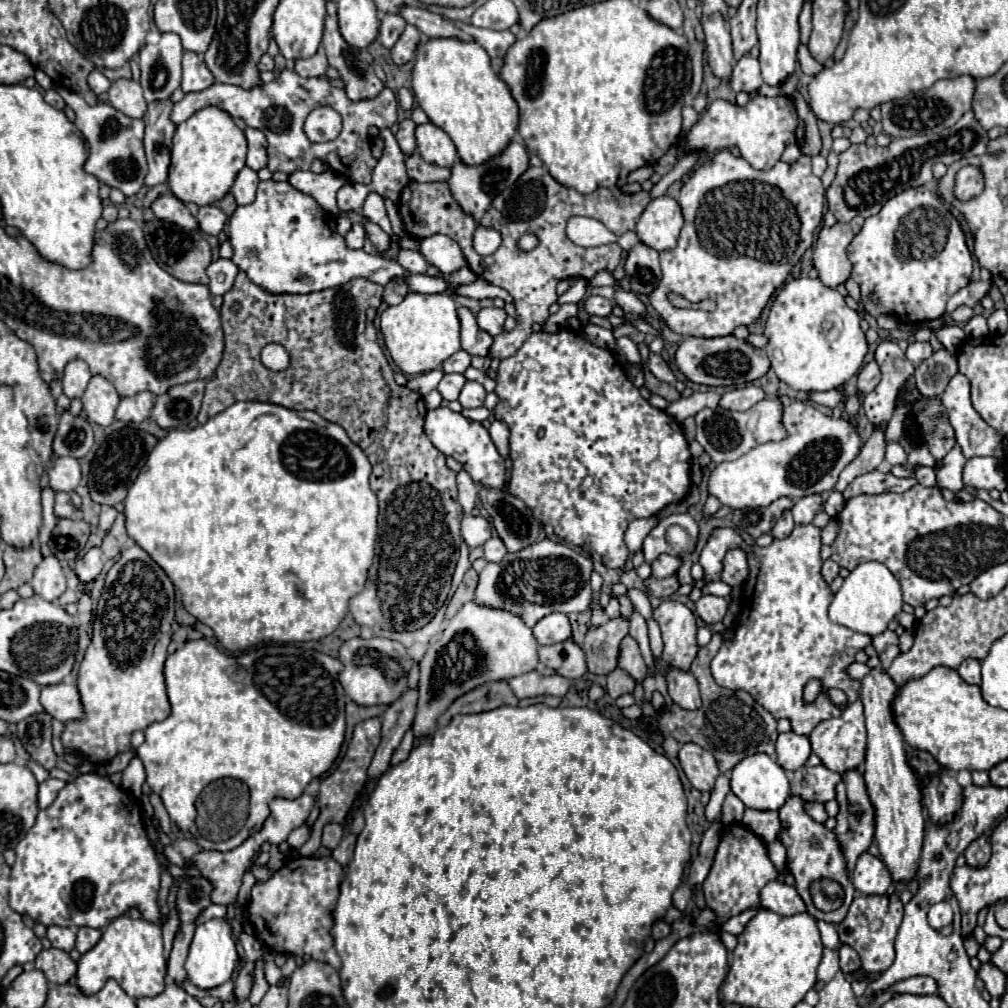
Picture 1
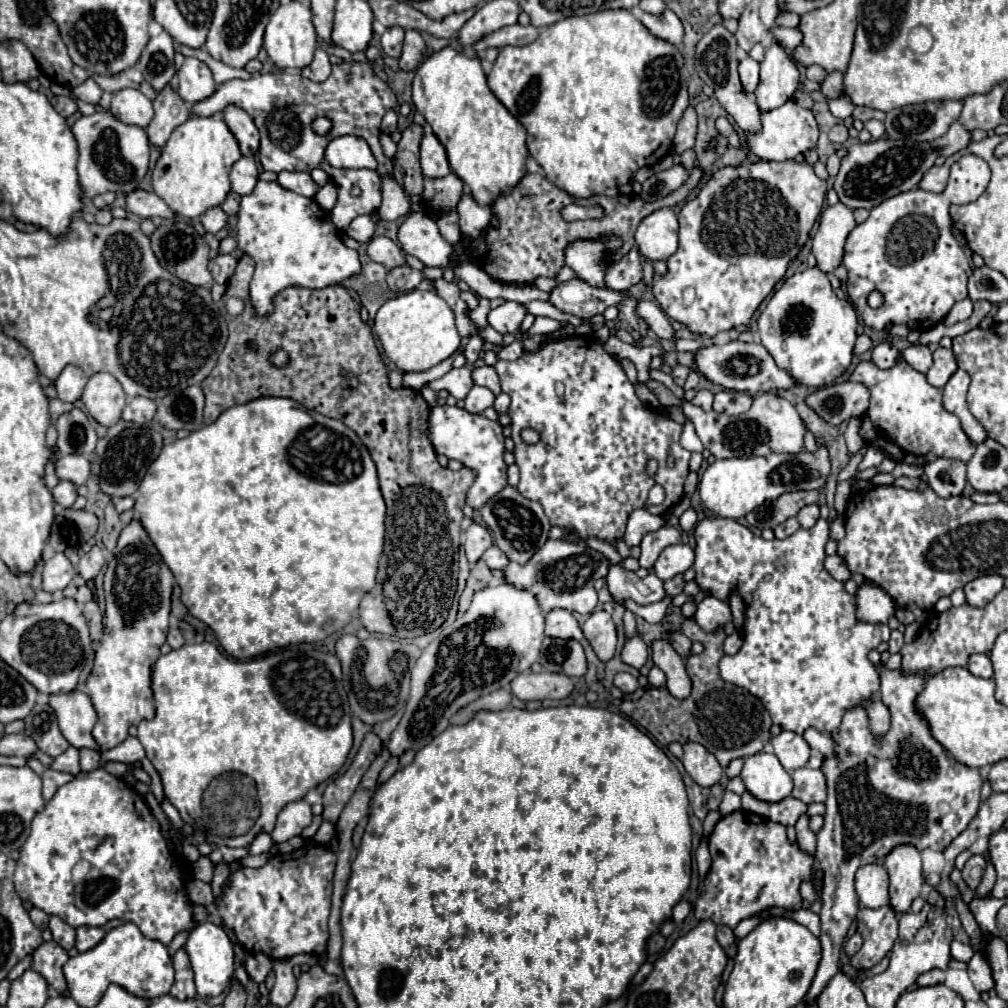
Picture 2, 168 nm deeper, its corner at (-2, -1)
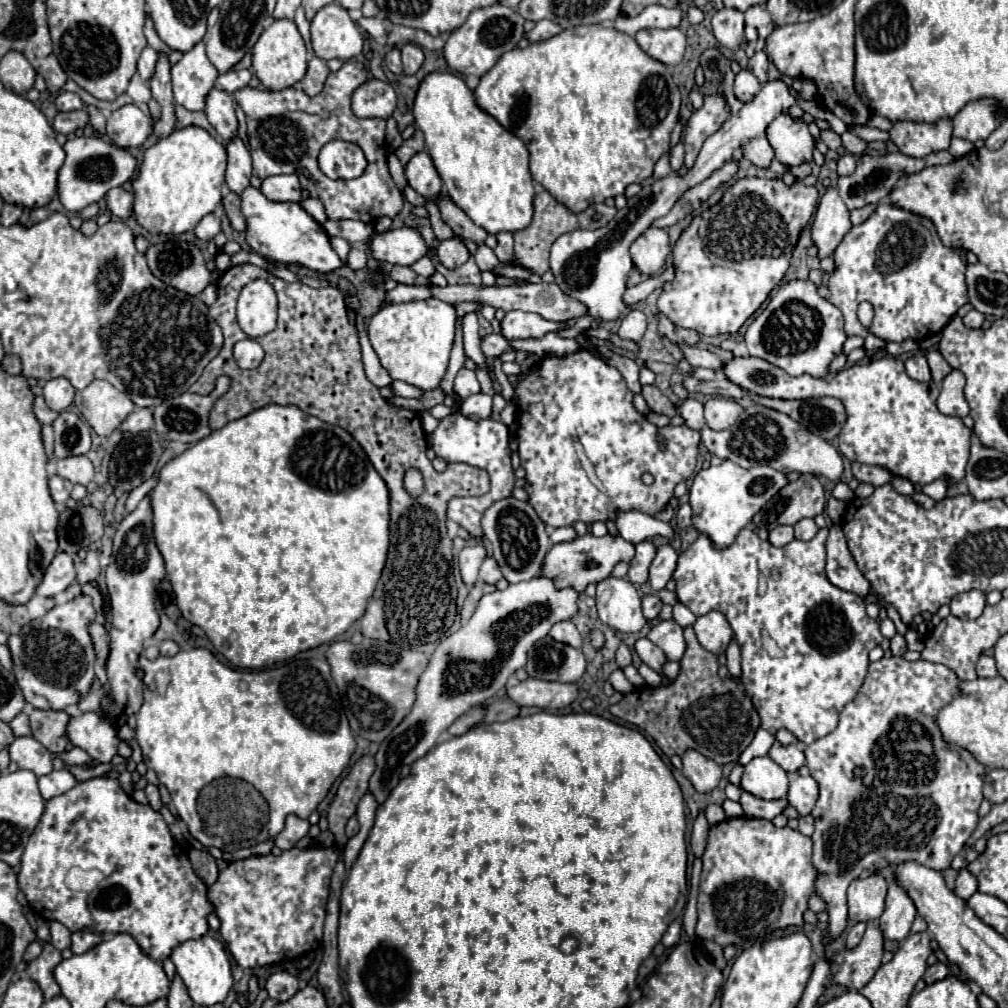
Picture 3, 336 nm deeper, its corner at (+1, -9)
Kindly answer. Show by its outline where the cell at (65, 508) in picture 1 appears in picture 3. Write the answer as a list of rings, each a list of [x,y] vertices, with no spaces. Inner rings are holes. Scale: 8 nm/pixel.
[[[53,475],[49,479],[49,491],[51,491],[51,497],[55,503],[67,503],[67,499],[71,497],[71,489],[73,489],[73,483],[67,481],[67,479],[61,479],[57,475]]]

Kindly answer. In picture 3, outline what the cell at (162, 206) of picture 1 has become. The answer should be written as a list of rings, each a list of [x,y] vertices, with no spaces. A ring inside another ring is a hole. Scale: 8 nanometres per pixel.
[[[123,187],[111,189],[107,193],[107,207],[111,209],[113,215],[117,215],[121,219],[129,219],[129,217],[133,217],[133,195],[129,191],[125,191]]]

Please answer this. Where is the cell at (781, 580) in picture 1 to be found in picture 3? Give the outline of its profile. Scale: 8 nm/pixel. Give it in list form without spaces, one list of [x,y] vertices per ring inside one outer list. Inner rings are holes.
[[[823,527],[823,529],[819,529],[819,533],[811,539],[811,541],[791,541],[789,545],[785,545],[785,547],[773,547],[769,541],[761,541],[759,537],[757,537],[757,533],[755,531],[751,531],[751,529],[743,529],[739,535],[737,535],[737,539],[729,545],[729,547],[723,547],[723,549],[717,549],[713,543],[711,543],[711,539],[707,539],[707,535],[699,535],[695,541],[693,541],[693,545],[687,549],[687,551],[683,551],[681,555],[679,555],[679,563],[677,563],[677,569],[675,569],[675,573],[673,573],[673,579],[677,581],[677,597],[679,597],[679,601],[683,603],[683,605],[687,605],[695,615],[705,615],[707,611],[721,611],[725,617],[727,617],[727,621],[729,621],[729,625],[733,627],[733,633],[735,633],[735,639],[737,639],[737,643],[739,643],[739,647],[741,647],[741,677],[739,679],[735,679],[739,685],[743,685],[745,687],[745,691],[747,691],[747,695],[753,699],[753,705],[755,705],[755,709],[757,709],[757,713],[759,713],[759,717],[761,717],[761,727],[763,729],[767,729],[771,735],[775,735],[775,731],[779,731],[779,729],[787,729],[787,731],[791,731],[799,741],[803,741],[803,743],[813,743],[813,741],[817,741],[817,739],[821,739],[821,737],[825,737],[827,733],[831,733],[835,727],[837,727],[837,719],[839,719],[839,713],[841,713],[841,709],[843,709],[843,705],[847,703],[847,701],[851,701],[855,695],[857,695],[857,691],[861,689],[861,685],[863,685],[863,679],[865,679],[865,675],[867,675],[867,665],[869,665],[869,659],[867,659],[867,655],[869,655],[869,651],[873,649],[873,647],[877,647],[881,641],[883,641],[883,635],[881,635],[881,631],[879,631],[879,623],[875,621],[875,619],[871,619],[867,613],[865,613],[865,601],[863,601],[863,597],[859,597],[859,595],[855,595],[855,593],[847,593],[847,591],[841,591],[841,589],[837,589],[835,585],[831,585],[829,583],[829,579],[825,577],[825,541],[827,541],[827,535],[829,535],[829,527]],[[759,579],[765,579],[767,581],[767,593],[763,595],[763,597],[759,597],[757,595],[757,581]],[[761,629],[767,629],[769,631],[769,635],[775,639],[775,643],[779,645],[779,649],[783,651],[783,657],[769,657],[765,651],[763,651],[763,647],[761,647]]]

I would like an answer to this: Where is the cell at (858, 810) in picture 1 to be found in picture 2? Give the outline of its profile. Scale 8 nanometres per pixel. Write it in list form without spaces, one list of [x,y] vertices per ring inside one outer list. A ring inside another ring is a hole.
[[[880,665],[878,673],[880,673],[878,699],[890,711],[890,729],[884,733],[882,739],[874,737],[868,723],[868,707],[872,705],[872,699],[860,701],[858,705],[846,711],[840,727],[834,729],[832,739],[836,743],[836,753],[834,757],[826,757],[820,767],[828,787],[828,797],[824,801],[826,805],[824,825],[816,833],[816,851],[814,851],[814,859],[818,863],[816,867],[822,871],[822,911],[820,911],[822,961],[812,981],[812,987],[806,995],[808,1005],[816,1003],[818,995],[824,991],[828,981],[840,971],[838,961],[840,961],[842,943],[860,909],[856,889],[854,889],[854,875],[858,867],[884,859],[898,845],[912,845],[918,851],[928,847],[934,851],[944,851],[952,843],[952,839],[956,839],[968,827],[968,823],[974,819],[980,807],[980,787],[982,787],[980,771],[976,767],[958,763],[932,737],[924,715],[916,709],[916,697],[926,687],[930,675],[926,671],[922,673],[904,673],[902,669],[892,671],[892,669],[886,669],[884,665]]]

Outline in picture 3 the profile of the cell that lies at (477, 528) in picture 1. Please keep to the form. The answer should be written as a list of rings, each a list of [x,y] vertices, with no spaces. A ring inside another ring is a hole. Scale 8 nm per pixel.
[[[481,543],[461,549],[459,567],[461,567],[461,575],[463,575],[463,581],[467,587],[471,587],[477,581],[477,573],[479,573],[479,567],[485,557],[487,557],[487,553]]]

